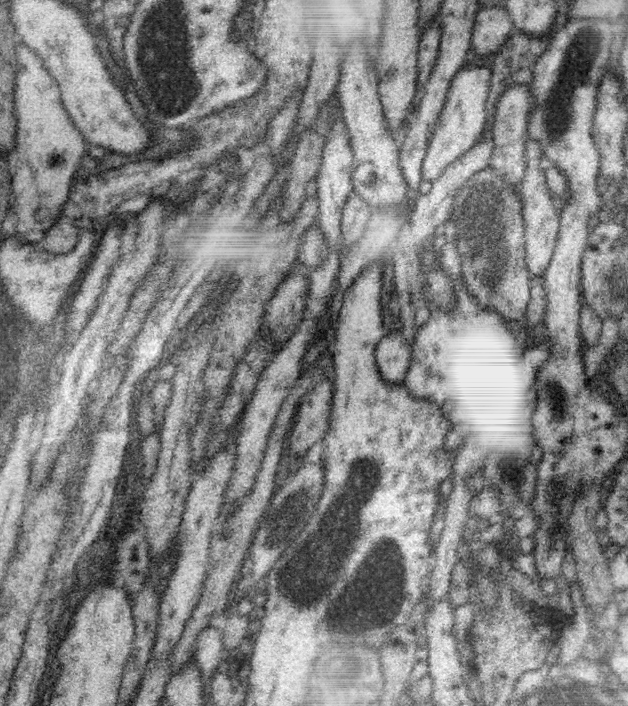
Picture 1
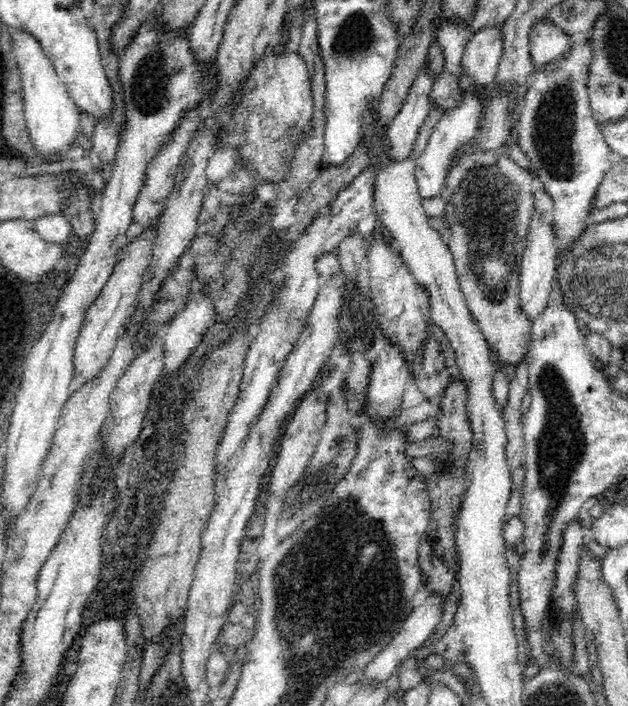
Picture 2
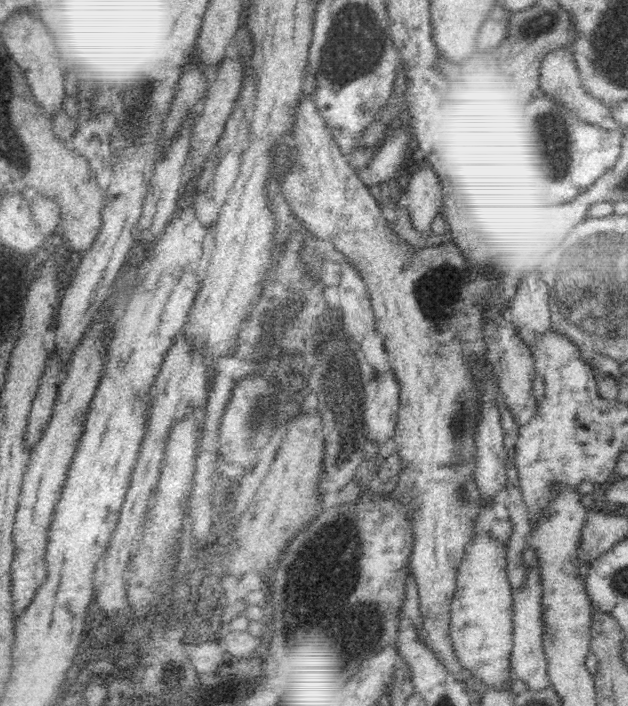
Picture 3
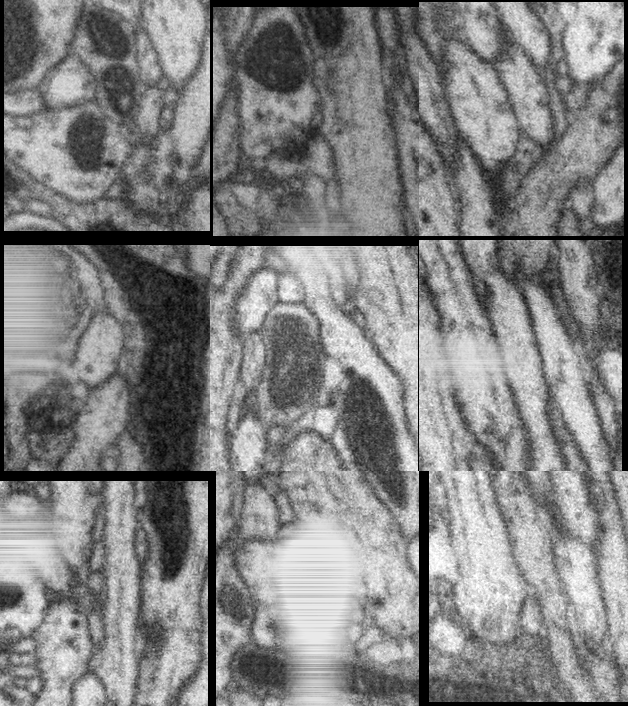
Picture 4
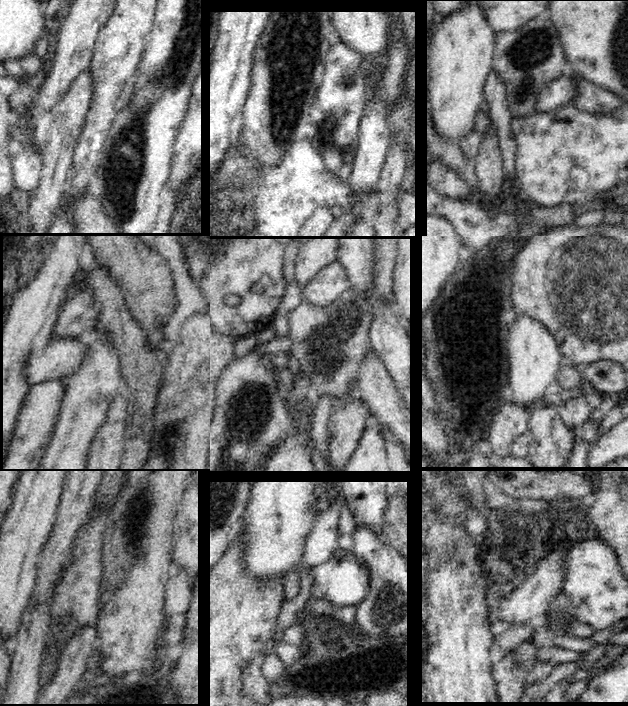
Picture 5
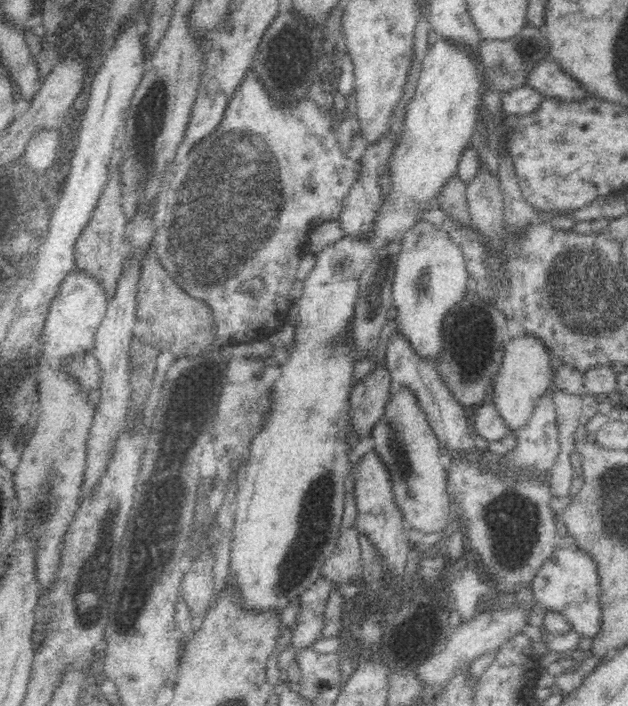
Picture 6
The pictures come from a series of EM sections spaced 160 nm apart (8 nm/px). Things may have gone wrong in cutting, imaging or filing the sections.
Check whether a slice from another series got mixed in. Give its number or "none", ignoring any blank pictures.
none

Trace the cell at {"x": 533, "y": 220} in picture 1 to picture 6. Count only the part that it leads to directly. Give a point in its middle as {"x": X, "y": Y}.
{"x": 525, "y": 375}

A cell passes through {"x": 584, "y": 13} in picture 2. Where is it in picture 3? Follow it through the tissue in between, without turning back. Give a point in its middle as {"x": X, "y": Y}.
{"x": 533, "y": 33}

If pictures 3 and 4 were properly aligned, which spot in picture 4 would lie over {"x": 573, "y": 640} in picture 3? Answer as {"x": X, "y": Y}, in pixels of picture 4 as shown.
{"x": 52, "y": 650}

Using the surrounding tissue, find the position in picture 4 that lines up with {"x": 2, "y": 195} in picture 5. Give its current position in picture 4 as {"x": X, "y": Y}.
{"x": 611, "y": 200}

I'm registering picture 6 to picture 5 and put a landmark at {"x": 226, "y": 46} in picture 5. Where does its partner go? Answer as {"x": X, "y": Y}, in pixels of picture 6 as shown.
{"x": 230, "y": 34}

